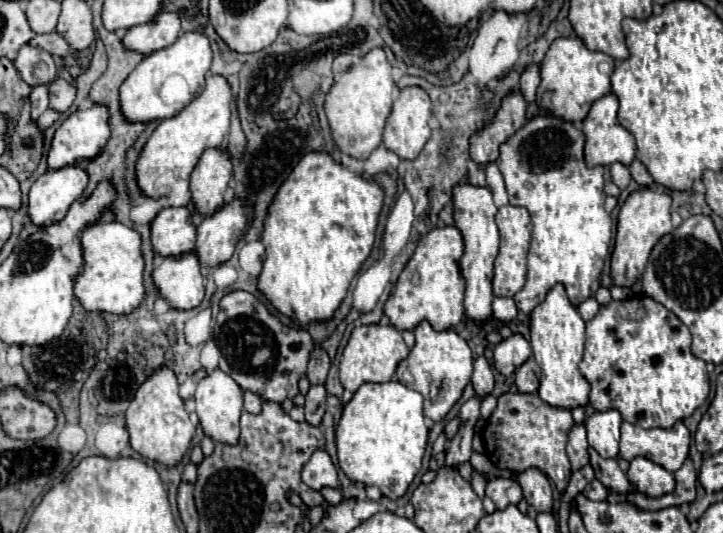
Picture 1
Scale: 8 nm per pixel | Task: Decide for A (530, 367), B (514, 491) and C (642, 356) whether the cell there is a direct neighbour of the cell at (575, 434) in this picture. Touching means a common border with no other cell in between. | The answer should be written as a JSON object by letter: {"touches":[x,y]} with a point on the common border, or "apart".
{"A":"apart","B":"apart","C":"apart"}

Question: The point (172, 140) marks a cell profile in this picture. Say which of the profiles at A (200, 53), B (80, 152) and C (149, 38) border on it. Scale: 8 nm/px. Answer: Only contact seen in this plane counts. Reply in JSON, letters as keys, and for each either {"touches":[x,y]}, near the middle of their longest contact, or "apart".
{"A":{"touches":[190,101]},"B":"apart","C":"apart"}

